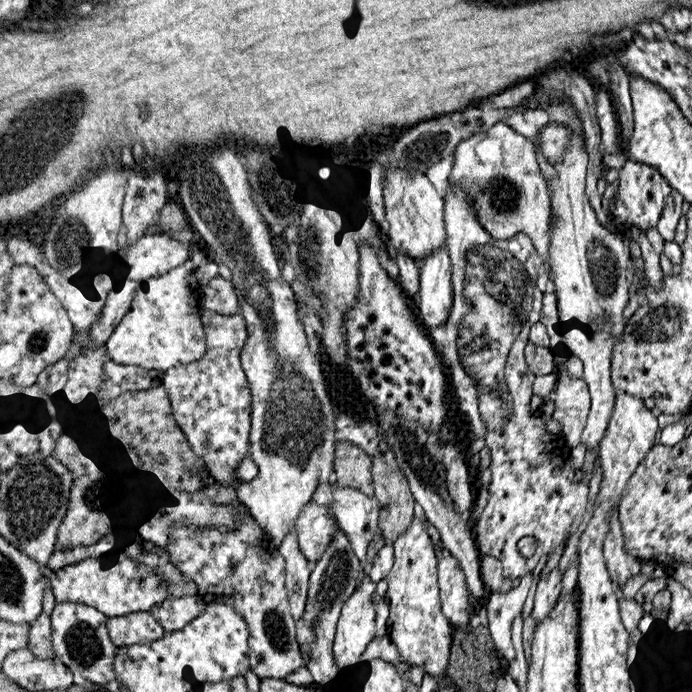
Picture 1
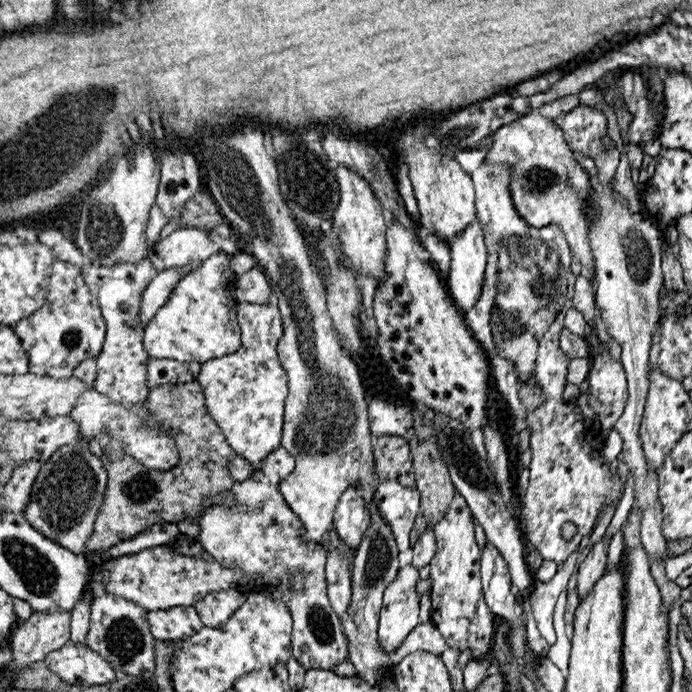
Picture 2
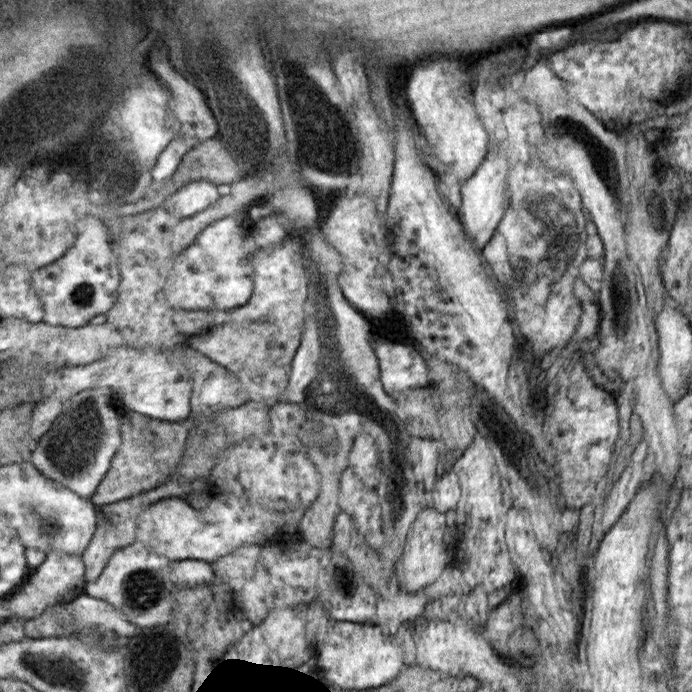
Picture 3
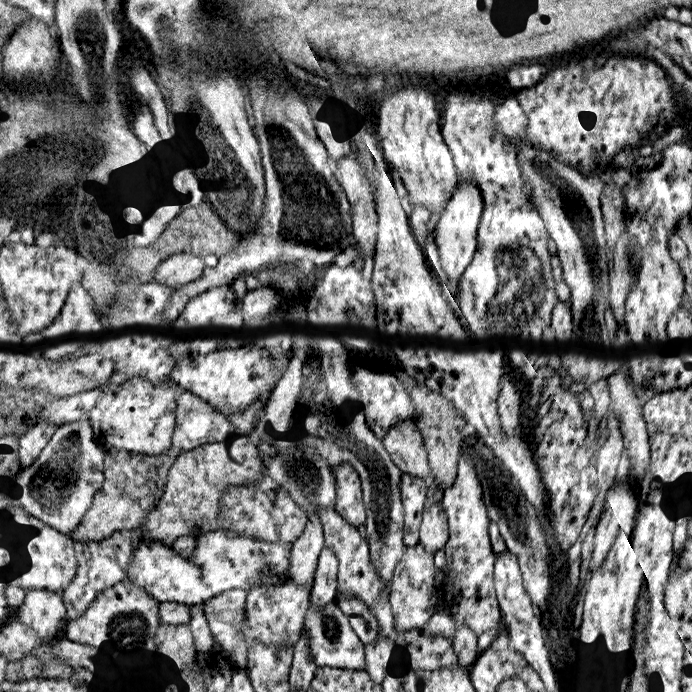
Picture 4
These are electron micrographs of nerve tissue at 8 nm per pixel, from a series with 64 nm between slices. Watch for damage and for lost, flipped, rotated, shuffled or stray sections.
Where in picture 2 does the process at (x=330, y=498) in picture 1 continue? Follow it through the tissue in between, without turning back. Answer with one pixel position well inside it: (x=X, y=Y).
(x=398, y=505)

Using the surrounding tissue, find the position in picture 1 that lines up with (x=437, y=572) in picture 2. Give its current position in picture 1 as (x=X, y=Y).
(x=403, y=583)

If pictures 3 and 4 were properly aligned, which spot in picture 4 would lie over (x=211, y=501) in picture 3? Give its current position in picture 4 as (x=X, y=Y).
(x=191, y=541)

